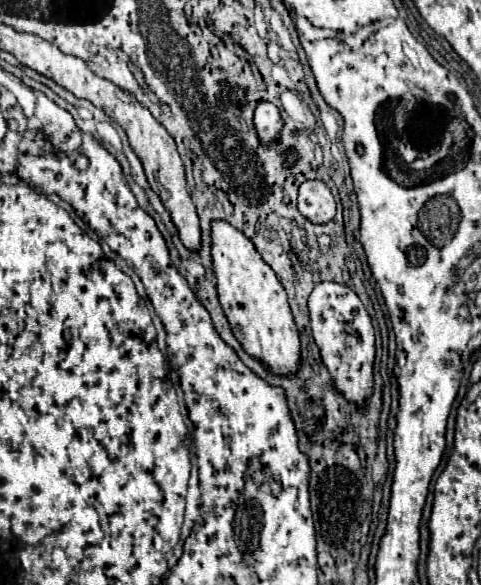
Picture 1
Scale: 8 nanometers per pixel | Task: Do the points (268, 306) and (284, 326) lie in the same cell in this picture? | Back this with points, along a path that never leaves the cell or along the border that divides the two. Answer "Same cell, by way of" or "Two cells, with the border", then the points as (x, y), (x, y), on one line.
Same cell, by way of (279, 316)

